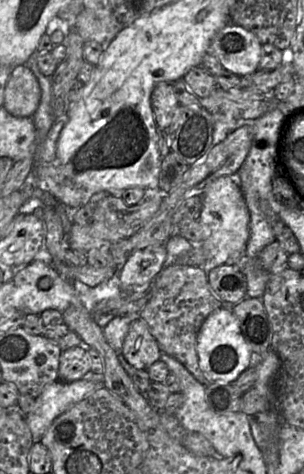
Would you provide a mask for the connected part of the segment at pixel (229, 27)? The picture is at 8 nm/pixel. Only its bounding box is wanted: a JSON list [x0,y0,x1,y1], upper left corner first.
[210,23,262,77]

